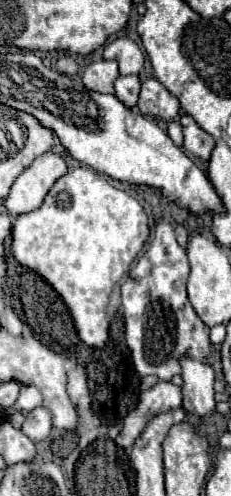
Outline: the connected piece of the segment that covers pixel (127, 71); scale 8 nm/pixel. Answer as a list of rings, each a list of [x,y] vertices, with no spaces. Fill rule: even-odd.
[[[119,37],[105,45],[103,59],[115,59],[121,75],[137,75],[143,69],[143,53],[139,45],[129,37]]]

